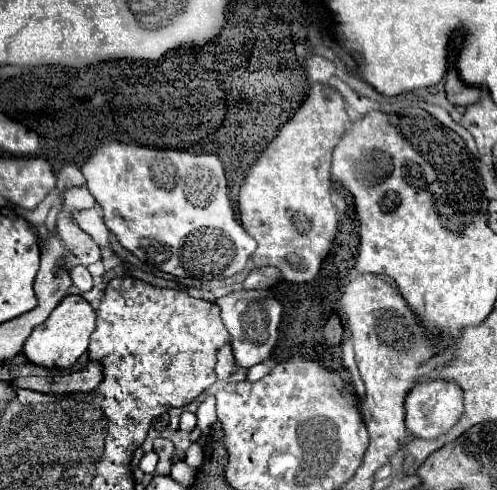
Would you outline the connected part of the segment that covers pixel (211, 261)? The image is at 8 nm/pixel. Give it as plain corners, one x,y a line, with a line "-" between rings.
105,141
93,151
89,161
81,167
87,187
99,207
103,209
103,221
117,241
131,251
143,263
155,265
155,269
173,277
193,279
225,279
245,269
247,259
257,249
255,239
237,221
233,203
227,191
227,179
219,157
173,149
149,149
137,145
125,145
117,141

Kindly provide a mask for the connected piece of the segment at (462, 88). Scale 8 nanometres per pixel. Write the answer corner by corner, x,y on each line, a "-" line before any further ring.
451,69
449,75
445,77
445,93
447,93
447,99
455,107
467,107
467,105
473,105
481,99
481,89
465,85
459,79
459,75
455,73
455,69

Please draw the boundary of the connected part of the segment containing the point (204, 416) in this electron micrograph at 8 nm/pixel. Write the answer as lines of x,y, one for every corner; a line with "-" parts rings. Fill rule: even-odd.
207,397
201,405
199,405
199,409
197,409
197,427
201,429
201,435
205,437
205,435
209,435
209,429
211,429
211,425
215,423
215,399
213,397

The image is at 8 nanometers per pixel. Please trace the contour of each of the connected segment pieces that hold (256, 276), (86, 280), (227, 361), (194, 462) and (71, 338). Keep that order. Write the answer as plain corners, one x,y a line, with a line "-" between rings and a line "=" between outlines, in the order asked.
259,267
259,269
253,269
253,271
245,277
245,281
243,281
243,289
273,287
279,279
281,279
279,269
275,269
275,267
=
83,265
73,267
73,269
69,271
69,277
71,277
73,285
75,285
79,291
89,291
89,289
93,287
93,277
91,277
91,273
87,271
87,267
83,267
=
225,345
225,347
217,353
217,371
219,371
219,375
229,377
229,373
225,373
227,367
237,367
237,365
235,365
235,357
233,357
233,351
231,351
231,345
=
191,443
189,449
185,451
185,459
183,459
189,467
193,469
199,469
201,463
203,463
203,451
201,451
201,445
199,443
=
67,295
51,311
51,315
47,317
47,321
41,323
33,331
33,335
25,341
25,347
23,347
25,357
31,363
47,367
47,369
53,369
53,367
67,369
67,367
71,367
87,351
89,337
95,331
95,319
97,319
97,315
95,315
93,307
81,295

